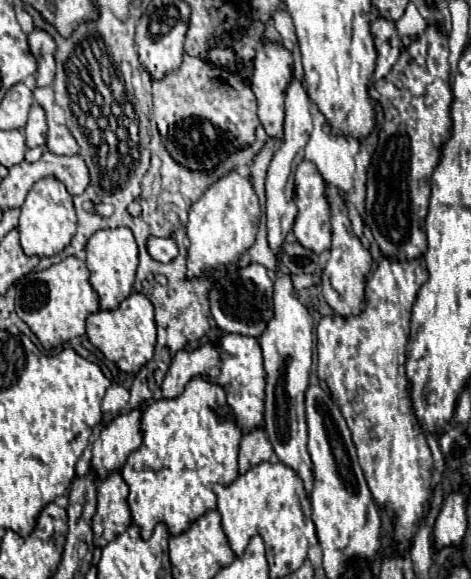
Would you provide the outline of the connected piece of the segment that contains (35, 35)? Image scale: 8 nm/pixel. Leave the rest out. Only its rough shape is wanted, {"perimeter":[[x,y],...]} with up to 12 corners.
{"perimeter":[[44,29],[28,35],[38,61],[36,83],[54,79],[56,43]]}

